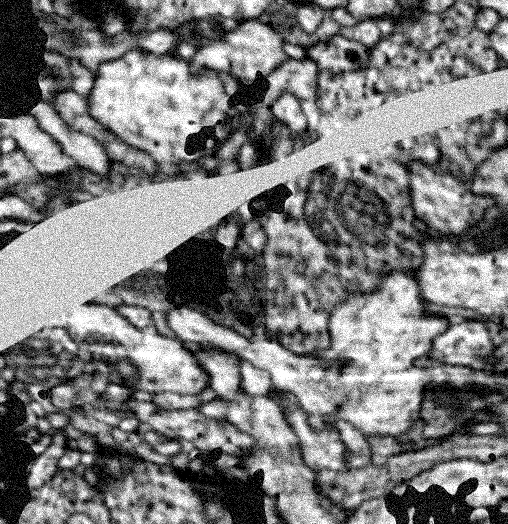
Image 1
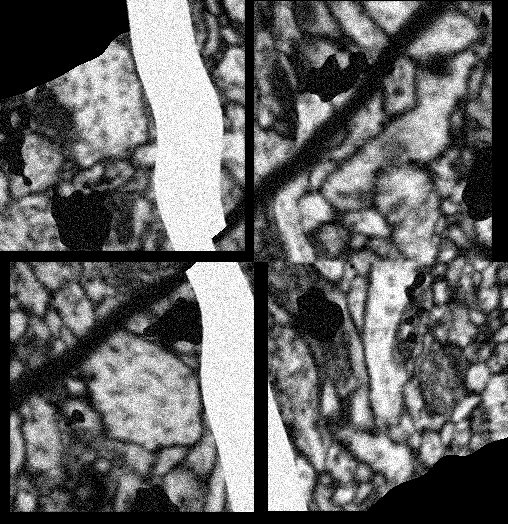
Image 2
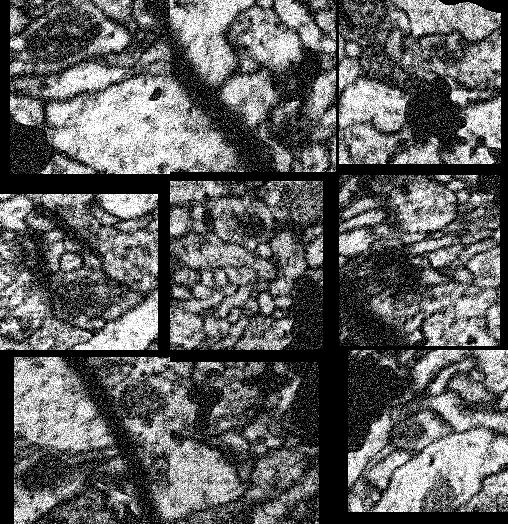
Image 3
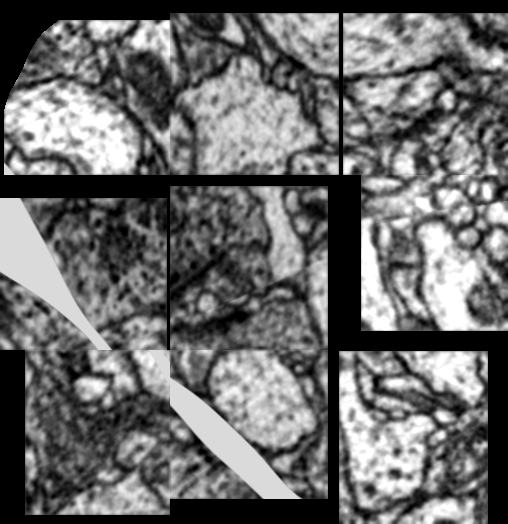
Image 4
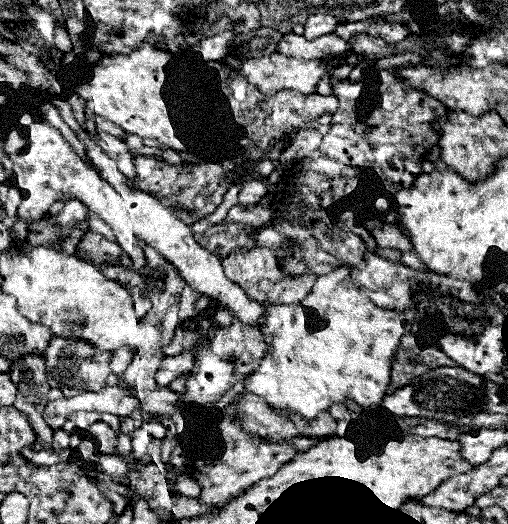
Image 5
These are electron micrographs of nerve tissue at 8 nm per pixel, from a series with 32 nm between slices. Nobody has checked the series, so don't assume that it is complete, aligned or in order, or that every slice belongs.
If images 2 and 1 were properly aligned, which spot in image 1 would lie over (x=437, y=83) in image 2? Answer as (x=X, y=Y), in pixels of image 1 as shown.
(x=317, y=522)

